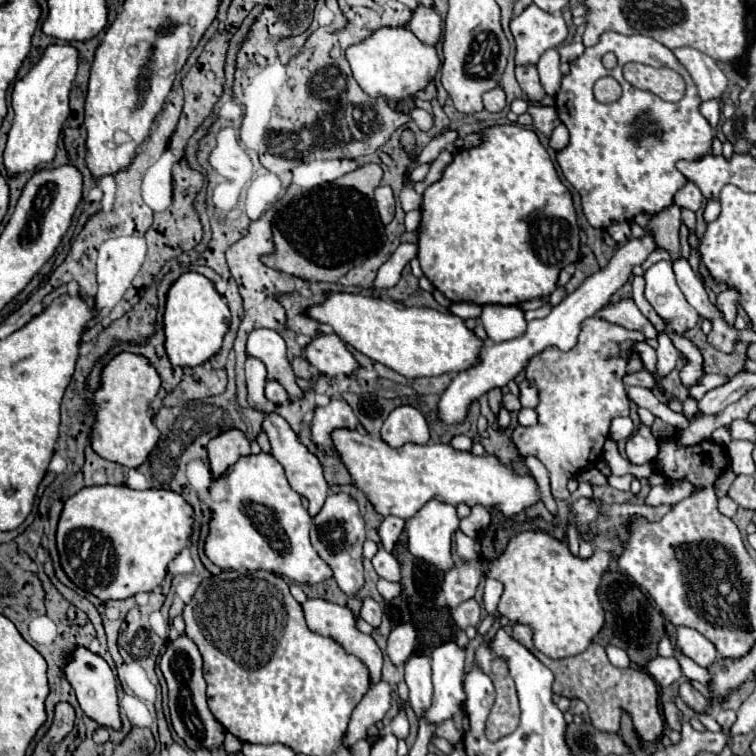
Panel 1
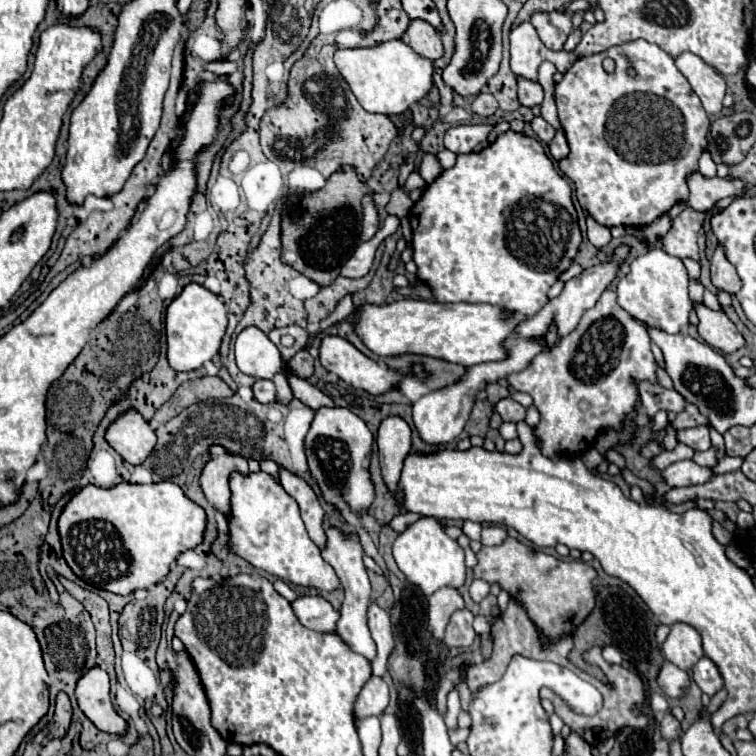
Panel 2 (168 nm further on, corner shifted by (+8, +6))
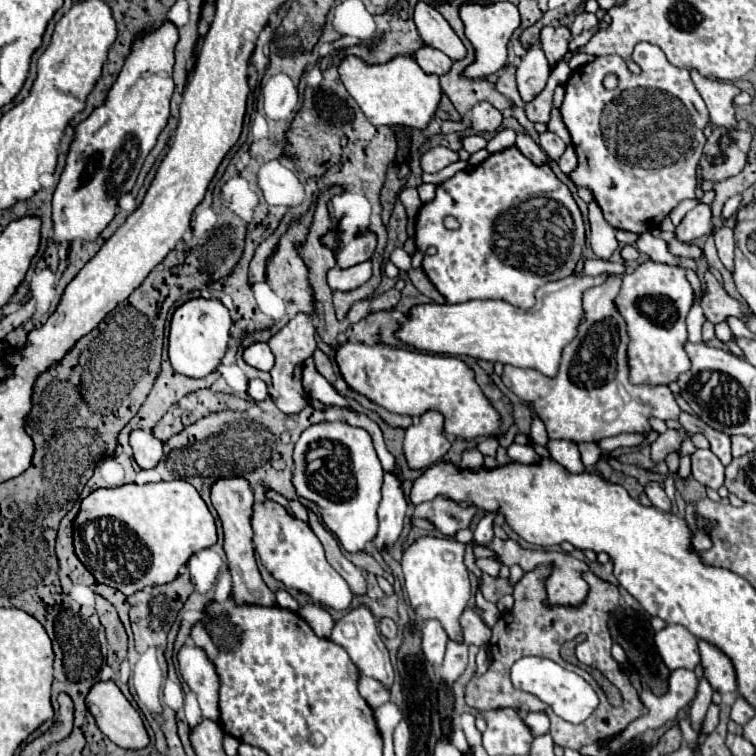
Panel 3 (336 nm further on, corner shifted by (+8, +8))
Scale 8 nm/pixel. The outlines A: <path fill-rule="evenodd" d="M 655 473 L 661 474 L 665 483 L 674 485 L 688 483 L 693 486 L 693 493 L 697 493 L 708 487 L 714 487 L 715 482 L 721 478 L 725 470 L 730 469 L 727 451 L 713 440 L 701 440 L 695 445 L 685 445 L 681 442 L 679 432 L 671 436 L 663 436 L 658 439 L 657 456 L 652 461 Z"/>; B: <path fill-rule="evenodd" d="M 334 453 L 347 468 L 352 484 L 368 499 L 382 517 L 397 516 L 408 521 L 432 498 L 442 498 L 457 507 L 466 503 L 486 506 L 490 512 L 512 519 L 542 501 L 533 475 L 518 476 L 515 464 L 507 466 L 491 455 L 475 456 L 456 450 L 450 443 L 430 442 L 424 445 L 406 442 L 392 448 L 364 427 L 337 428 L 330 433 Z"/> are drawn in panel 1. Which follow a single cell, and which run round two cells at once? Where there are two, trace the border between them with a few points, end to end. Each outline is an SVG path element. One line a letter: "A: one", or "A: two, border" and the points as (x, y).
A: one
B: one

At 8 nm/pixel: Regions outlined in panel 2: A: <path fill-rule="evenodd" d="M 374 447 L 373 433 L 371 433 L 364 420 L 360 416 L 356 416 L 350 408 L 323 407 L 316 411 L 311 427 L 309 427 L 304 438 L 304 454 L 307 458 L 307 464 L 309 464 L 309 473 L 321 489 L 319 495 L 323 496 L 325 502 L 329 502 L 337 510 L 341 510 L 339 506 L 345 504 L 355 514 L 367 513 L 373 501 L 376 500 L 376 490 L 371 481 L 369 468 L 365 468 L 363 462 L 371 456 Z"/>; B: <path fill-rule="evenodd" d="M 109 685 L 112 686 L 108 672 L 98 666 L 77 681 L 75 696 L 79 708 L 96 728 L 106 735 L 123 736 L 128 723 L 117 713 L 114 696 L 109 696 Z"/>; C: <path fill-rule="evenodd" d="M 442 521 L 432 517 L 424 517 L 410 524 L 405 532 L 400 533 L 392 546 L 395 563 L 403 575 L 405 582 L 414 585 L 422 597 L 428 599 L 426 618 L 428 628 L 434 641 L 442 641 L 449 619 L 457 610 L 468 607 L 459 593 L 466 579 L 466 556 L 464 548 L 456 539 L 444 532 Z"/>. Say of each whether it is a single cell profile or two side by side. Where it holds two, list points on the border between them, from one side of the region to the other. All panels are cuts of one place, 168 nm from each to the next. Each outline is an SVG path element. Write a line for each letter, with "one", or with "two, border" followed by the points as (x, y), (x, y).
A: one
B: one
C: two, border (458, 591), (448, 586), (440, 587), (427, 598)

